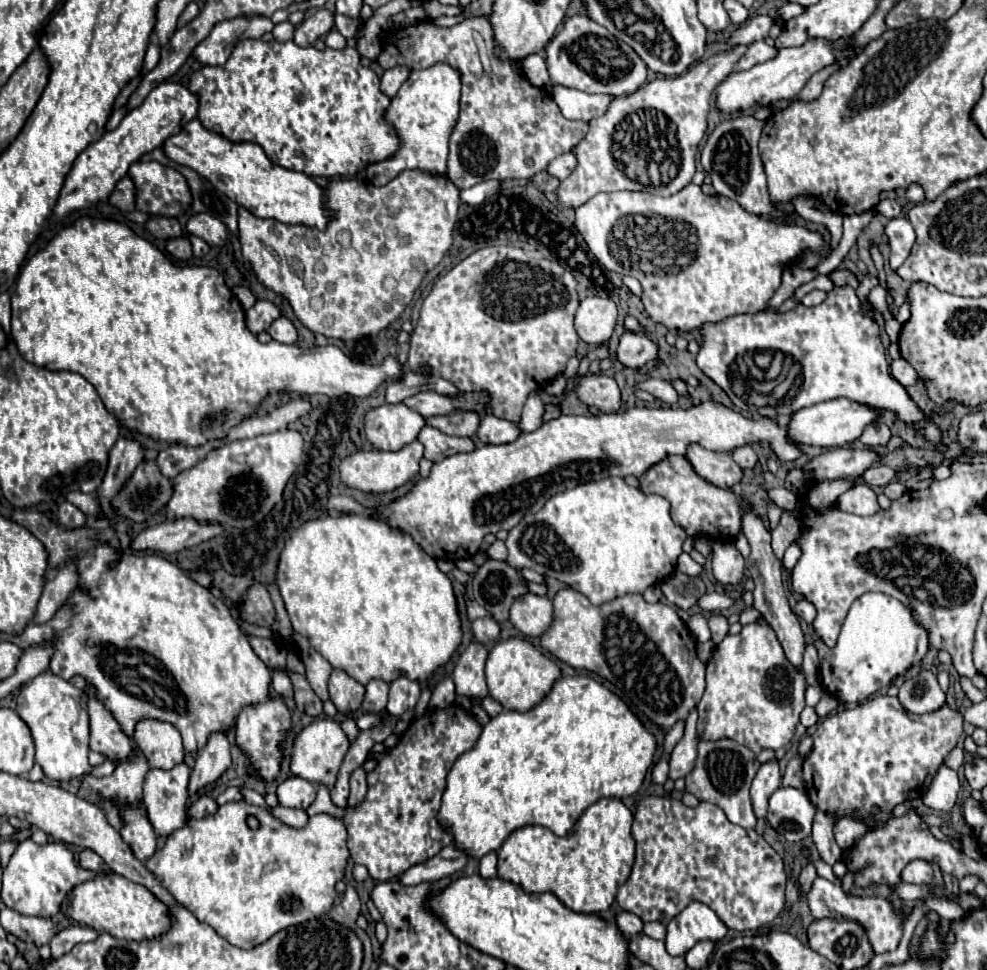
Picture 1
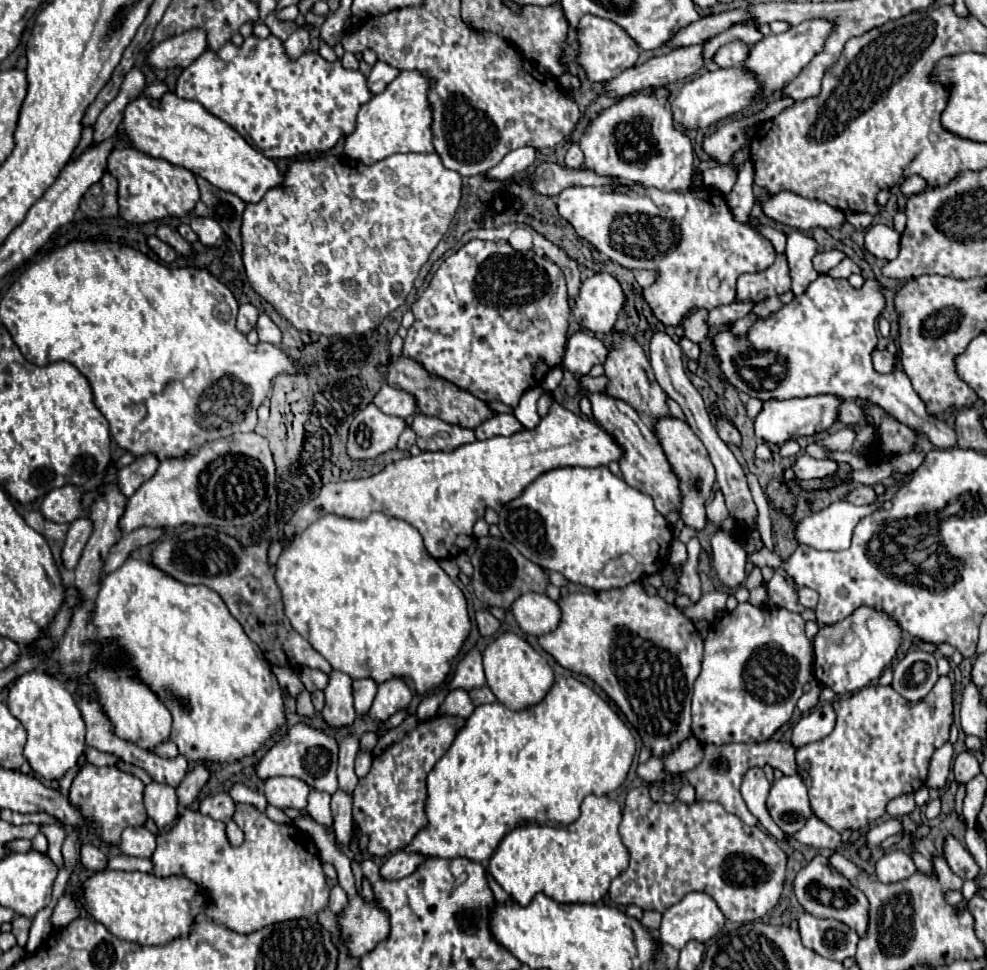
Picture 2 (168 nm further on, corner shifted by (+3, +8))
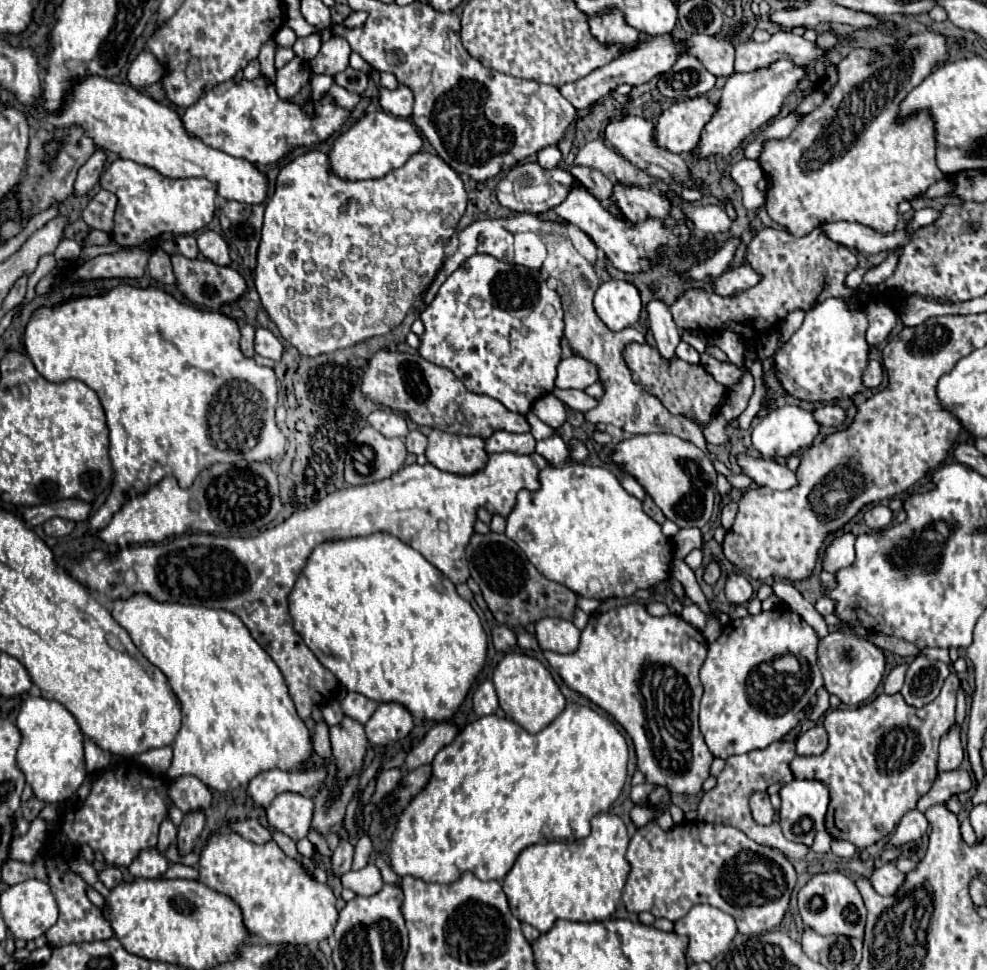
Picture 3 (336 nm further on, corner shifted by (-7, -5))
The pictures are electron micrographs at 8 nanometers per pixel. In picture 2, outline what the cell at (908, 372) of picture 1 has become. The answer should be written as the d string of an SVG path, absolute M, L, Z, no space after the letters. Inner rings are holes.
M874 350L872 362L874 362L874 368L876 368L878 372L886 374L886 372L892 372L892 370L894 370L896 356L894 356L892 352L888 352L888 350L882 350L882 352L880 352L880 350Z

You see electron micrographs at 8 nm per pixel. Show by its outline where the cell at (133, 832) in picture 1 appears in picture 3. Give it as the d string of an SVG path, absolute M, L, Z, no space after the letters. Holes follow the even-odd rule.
M156 849L142 851L128 867L132 877L142 877L142 879L160 879L166 873L166 869L168 869L168 859Z

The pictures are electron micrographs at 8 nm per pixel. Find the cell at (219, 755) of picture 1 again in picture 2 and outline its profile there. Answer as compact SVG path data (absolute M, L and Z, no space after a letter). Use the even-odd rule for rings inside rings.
M206 764L196 766L192 772L188 772L188 774L184 776L184 780L180 782L180 786L176 788L180 806L188 806L188 804L194 802L194 798L198 796L198 792L202 790L202 786L206 784L208 776L210 776L210 770L208 770Z

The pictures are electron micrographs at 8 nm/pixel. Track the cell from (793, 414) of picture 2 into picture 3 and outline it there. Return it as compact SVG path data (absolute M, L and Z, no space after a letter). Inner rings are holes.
M778 407L752 429L752 445L762 457L788 457L810 447L818 435L818 423L800 407Z

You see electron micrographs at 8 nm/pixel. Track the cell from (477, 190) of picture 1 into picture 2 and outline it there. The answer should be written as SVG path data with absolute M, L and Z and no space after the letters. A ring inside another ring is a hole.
M530 146L512 150L510 154L504 156L504 160L500 164L496 164L492 170L486 170L482 176L484 176L484 180L498 180L498 182L508 180L514 174L524 172L534 162L534 156L536 156L536 150Z

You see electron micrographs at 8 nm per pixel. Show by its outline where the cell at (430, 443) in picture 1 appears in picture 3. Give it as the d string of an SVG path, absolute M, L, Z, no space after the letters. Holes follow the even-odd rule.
M432 429L432 433L428 435L428 447L426 447L426 457L428 463L432 463L434 467L446 471L446 473L454 473L454 475L474 475L478 471L484 469L488 453L484 451L486 441L482 437L466 437L466 435L454 435L454 433L444 433L438 429Z

